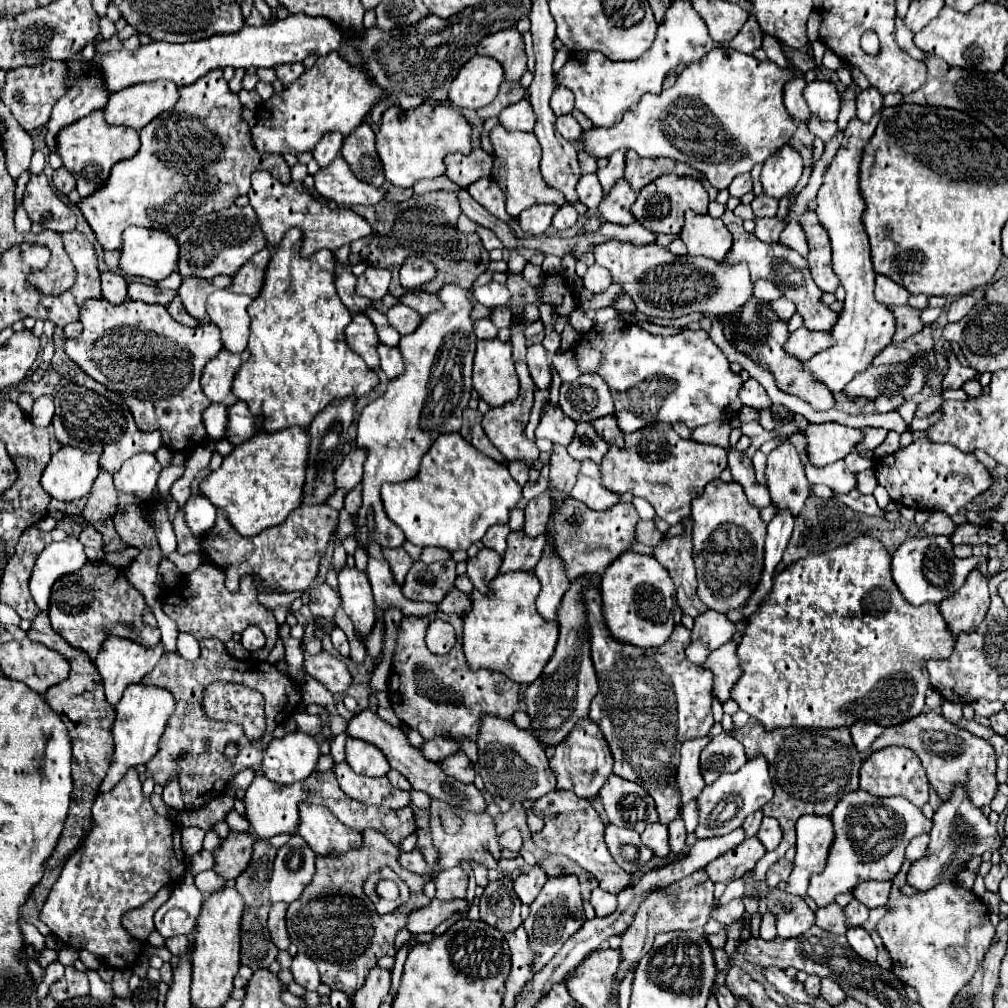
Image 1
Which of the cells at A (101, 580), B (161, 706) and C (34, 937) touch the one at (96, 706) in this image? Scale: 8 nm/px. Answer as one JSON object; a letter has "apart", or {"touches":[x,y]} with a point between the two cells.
{"A":{"touches":[66,640]},"B":{"touches":[113,748]},"C":{"touches":[33,925]}}

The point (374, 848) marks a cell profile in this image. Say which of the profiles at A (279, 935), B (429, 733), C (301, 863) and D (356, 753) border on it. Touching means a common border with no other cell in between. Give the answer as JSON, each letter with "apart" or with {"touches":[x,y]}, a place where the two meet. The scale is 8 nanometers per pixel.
{"A":{"touches":[286,926]},"B":"apart","C":{"touches":[308,884]},"D":"apart"}

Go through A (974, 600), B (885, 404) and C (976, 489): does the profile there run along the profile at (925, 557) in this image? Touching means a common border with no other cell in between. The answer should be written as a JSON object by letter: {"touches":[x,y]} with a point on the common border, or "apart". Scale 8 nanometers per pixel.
{"A":{"touches":[958,588]},"B":"apart","C":"apart"}

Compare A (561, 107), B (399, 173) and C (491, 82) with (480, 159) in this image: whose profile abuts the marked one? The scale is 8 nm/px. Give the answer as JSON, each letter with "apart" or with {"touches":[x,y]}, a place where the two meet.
{"A":"apart","B":{"touches":[453,153]},"C":"apart"}

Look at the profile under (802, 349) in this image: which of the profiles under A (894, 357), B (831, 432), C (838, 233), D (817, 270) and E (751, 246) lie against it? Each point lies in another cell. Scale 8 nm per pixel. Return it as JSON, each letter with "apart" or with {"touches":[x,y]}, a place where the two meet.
{"A":"apart","B":"apart","C":{"touches":[823,349]},"D":"apart","E":{"touches":[816,330]}}

